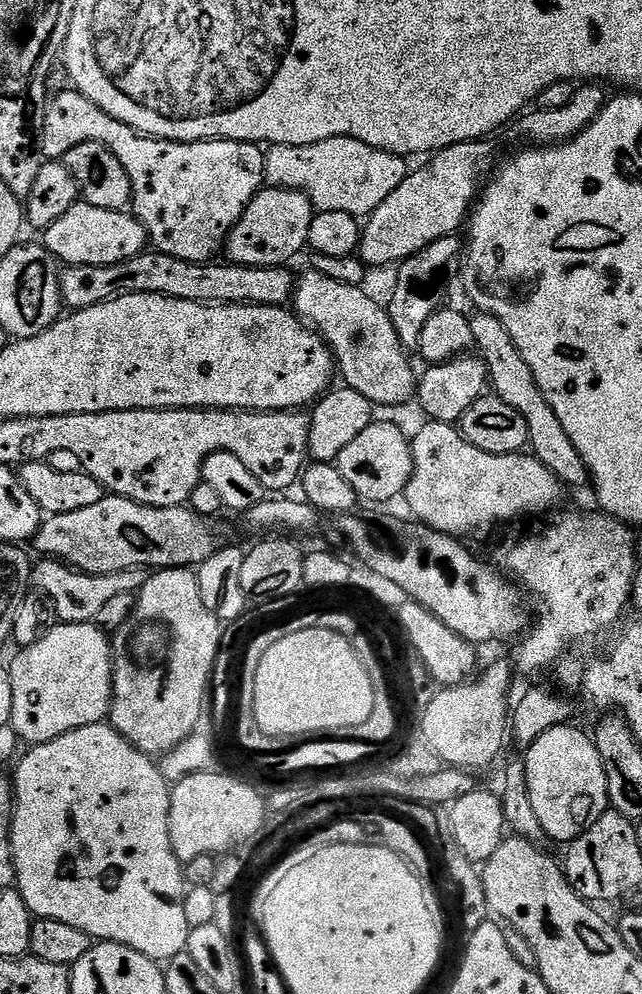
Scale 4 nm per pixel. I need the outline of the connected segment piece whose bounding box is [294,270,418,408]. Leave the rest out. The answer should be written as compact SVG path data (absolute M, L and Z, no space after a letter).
M308 270L301 280L299 277L295 281L294 312L332 349L335 367L339 375L340 372L344 375L343 383L347 387L358 390L373 406L385 404L392 408L417 395L418 372L412 369L409 353L400 345L387 307L364 291L363 287L346 286L334 282L334 278L326 278L326 274Z

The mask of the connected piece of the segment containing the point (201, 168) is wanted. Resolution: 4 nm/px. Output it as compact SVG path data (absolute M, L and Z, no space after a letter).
M75 90L60 92L45 103L44 115L40 121L40 154L45 161L59 161L74 146L82 142L102 142L122 162L122 170L132 183L132 202L130 211L148 231L148 239L155 251L182 258L195 264L209 263L221 255L222 245L228 238L228 232L242 218L246 206L265 187L264 154L259 144L247 144L245 140L158 140L154 136L142 136L126 122L118 122L106 110L94 106L90 98Z

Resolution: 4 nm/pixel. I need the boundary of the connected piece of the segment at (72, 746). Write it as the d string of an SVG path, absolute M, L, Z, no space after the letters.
M108 722L70 730L50 742L29 747L27 751L19 757L15 765L16 776L11 777L14 793L11 844L12 866L16 872L14 887L32 911L33 917L41 916L42 918L54 918L54 922L67 922L70 926L92 937L93 941L121 944L130 950L138 950L138 954L146 954L146 958L157 962L173 960L179 952L187 949L190 929L186 922L186 910L184 909L186 891L184 870L179 858L174 854L174 846L170 846L168 815L172 793L169 781L165 780L163 774L160 773L159 763L153 757L136 749Z

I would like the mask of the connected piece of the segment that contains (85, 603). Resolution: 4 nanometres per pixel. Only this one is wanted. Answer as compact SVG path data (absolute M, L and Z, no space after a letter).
M44 558L39 562L41 564L37 568L35 565L31 569L31 583L54 602L57 617L66 624L87 624L95 621L95 616L111 600L116 600L127 592L139 592L149 578L149 573L142 568L133 568L130 572L111 572L105 576L91 576L89 572L77 572L59 560Z

